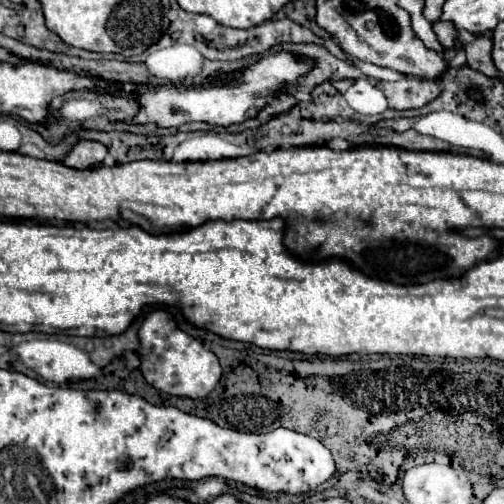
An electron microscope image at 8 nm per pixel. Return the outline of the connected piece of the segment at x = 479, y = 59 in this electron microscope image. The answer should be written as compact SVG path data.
M479 35L473 43L467 43L467 45L465 45L467 65L469 65L471 69L475 69L475 71L481 71L483 75L499 77L499 71L497 71L497 67L493 65L493 59L491 59L491 49L493 49L491 39Z

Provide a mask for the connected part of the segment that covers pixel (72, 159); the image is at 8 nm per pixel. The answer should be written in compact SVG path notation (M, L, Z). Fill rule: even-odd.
M81 141L73 147L73 151L65 157L65 165L73 169L89 169L103 163L107 157L107 147L95 141Z

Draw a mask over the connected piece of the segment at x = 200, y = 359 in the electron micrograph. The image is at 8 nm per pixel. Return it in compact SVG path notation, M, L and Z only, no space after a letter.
M153 309L143 317L143 323L139 327L139 359L141 359L141 373L145 377L145 381L149 385L153 385L155 389L167 393L167 395L177 395L177 397L205 397L213 391L213 387L219 383L221 379L221 365L215 357L213 351L209 351L199 339L191 337L189 333L185 333L183 329L179 329L179 323L175 321L175 317L167 311L167 309Z

